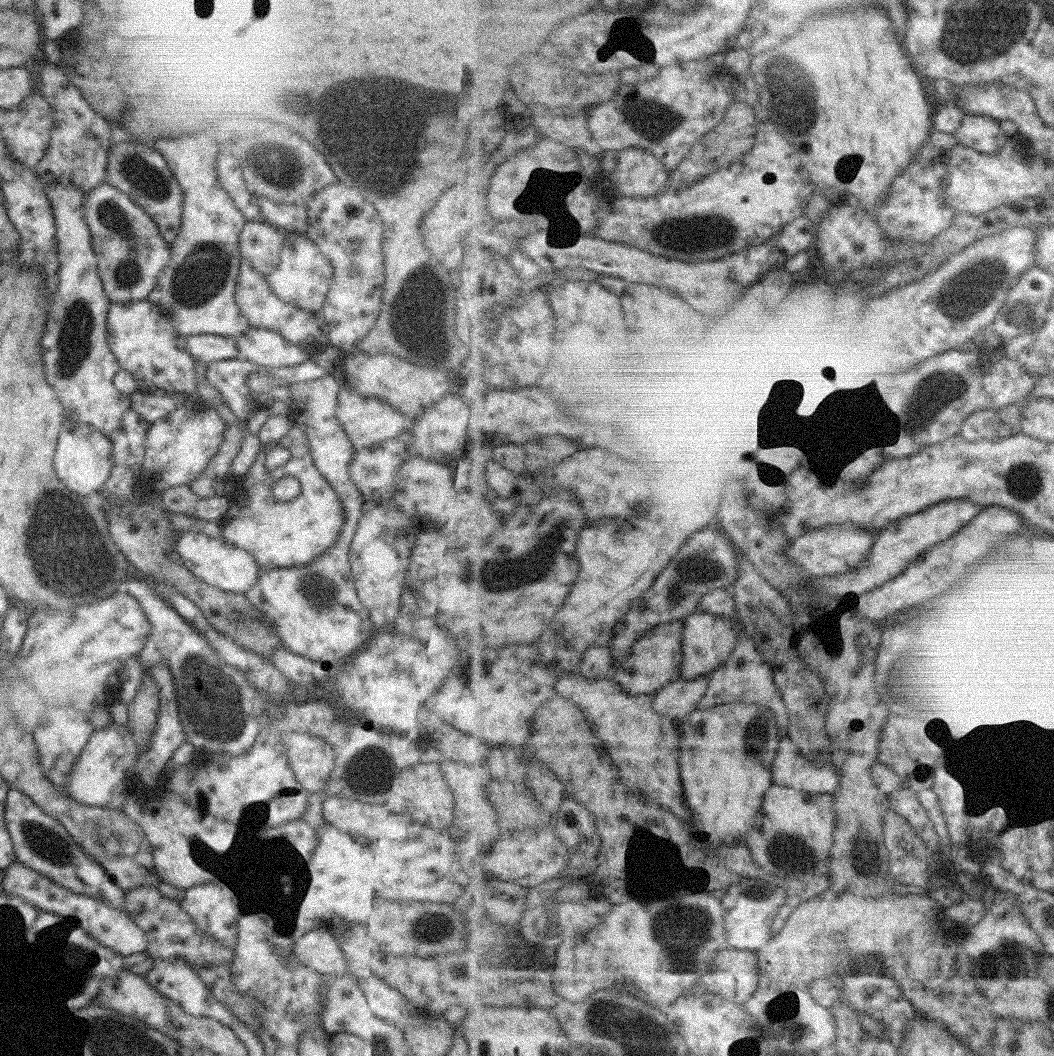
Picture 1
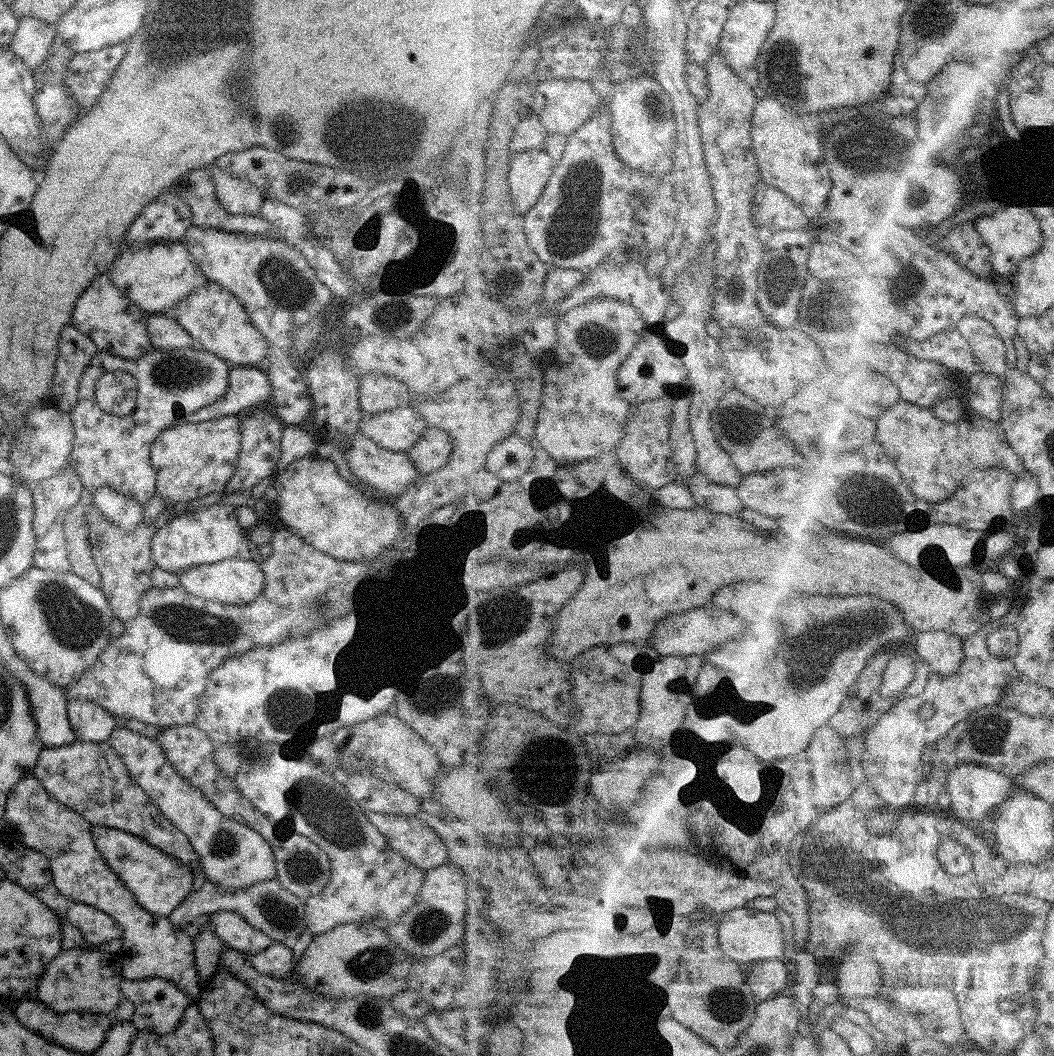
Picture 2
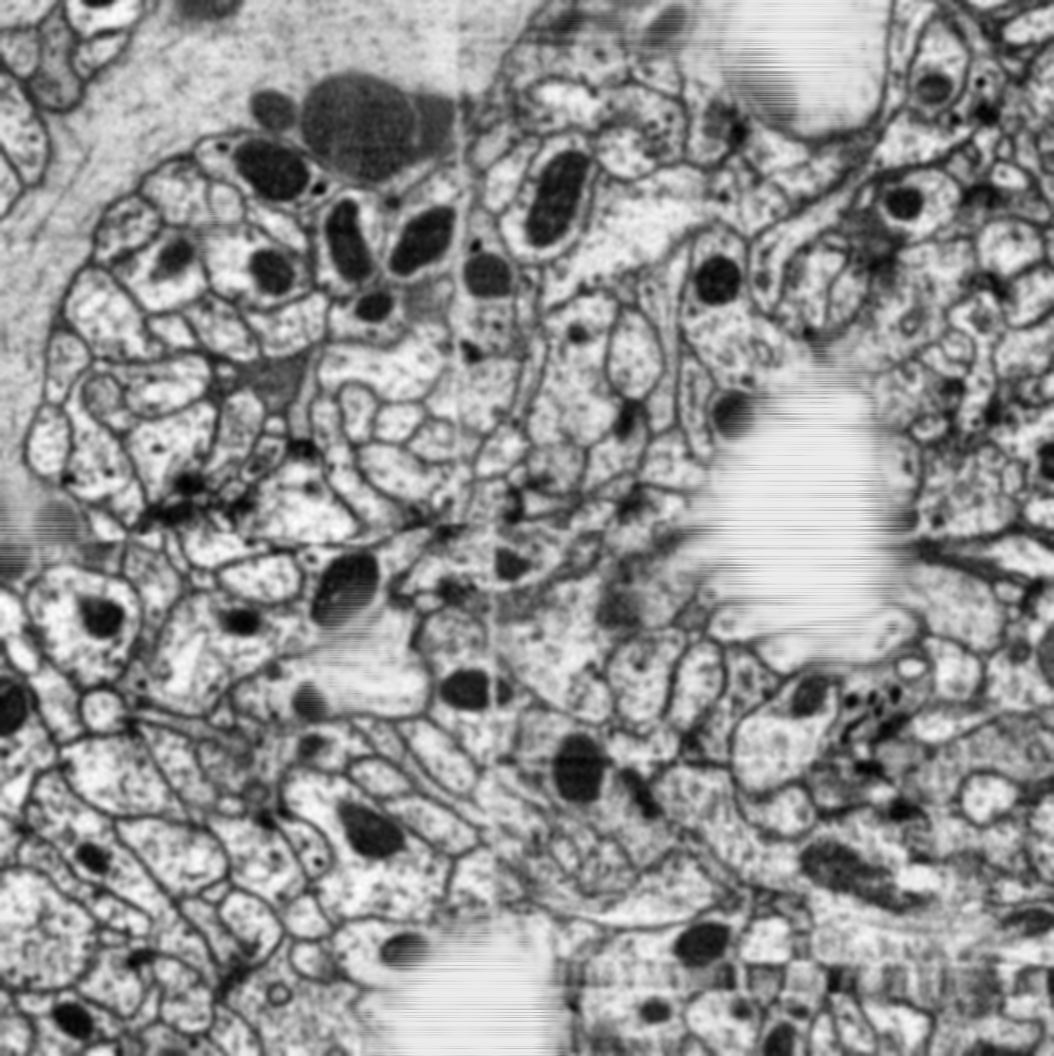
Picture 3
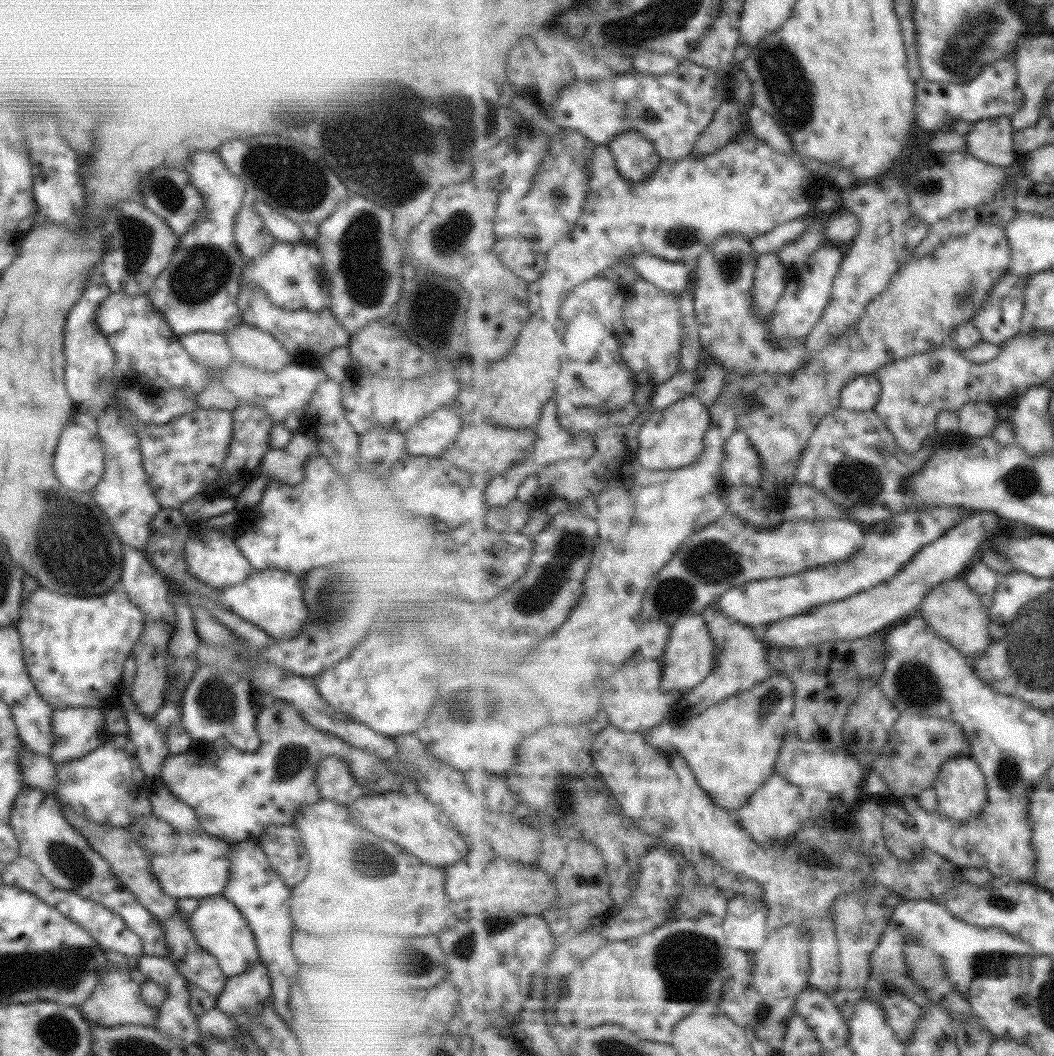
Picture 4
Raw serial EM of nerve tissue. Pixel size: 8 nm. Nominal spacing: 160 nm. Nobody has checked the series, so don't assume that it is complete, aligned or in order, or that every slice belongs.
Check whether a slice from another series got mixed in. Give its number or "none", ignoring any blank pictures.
none

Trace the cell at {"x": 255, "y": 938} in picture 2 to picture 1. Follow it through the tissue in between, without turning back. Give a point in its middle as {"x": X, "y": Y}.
{"x": 212, "y": 907}

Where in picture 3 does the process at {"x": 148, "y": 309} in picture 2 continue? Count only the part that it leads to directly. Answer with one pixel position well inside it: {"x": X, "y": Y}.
{"x": 169, "y": 273}

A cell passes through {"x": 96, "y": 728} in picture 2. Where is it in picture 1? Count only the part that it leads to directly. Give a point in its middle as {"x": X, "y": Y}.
{"x": 59, "y": 739}

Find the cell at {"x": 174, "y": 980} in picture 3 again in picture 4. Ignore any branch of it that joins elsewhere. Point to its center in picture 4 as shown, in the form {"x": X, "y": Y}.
{"x": 175, "y": 1020}

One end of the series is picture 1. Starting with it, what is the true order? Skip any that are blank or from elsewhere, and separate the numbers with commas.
1, 4, 3, 2

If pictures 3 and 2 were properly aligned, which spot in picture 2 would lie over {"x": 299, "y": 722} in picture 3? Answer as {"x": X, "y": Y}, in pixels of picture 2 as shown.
{"x": 278, "y": 730}

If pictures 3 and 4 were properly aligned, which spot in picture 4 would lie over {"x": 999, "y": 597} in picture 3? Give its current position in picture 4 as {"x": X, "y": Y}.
{"x": 977, "y": 584}

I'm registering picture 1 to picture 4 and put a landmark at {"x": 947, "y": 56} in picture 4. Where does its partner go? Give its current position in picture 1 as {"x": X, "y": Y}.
{"x": 952, "y": 56}

